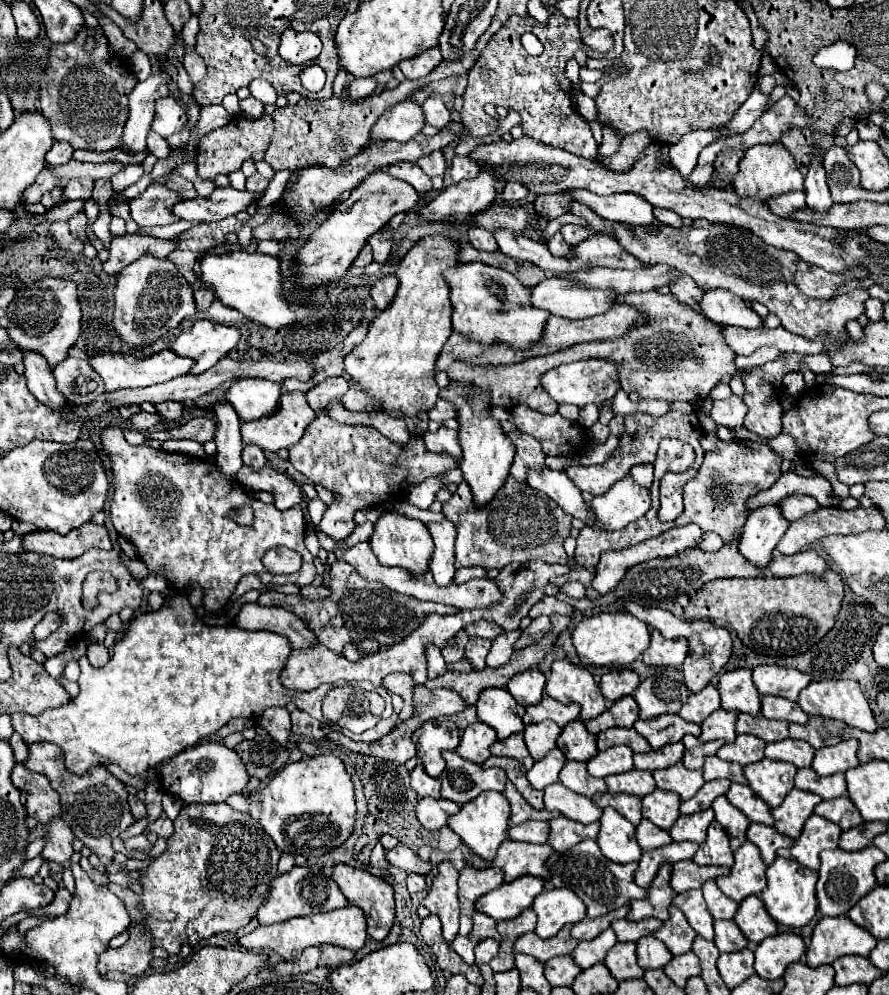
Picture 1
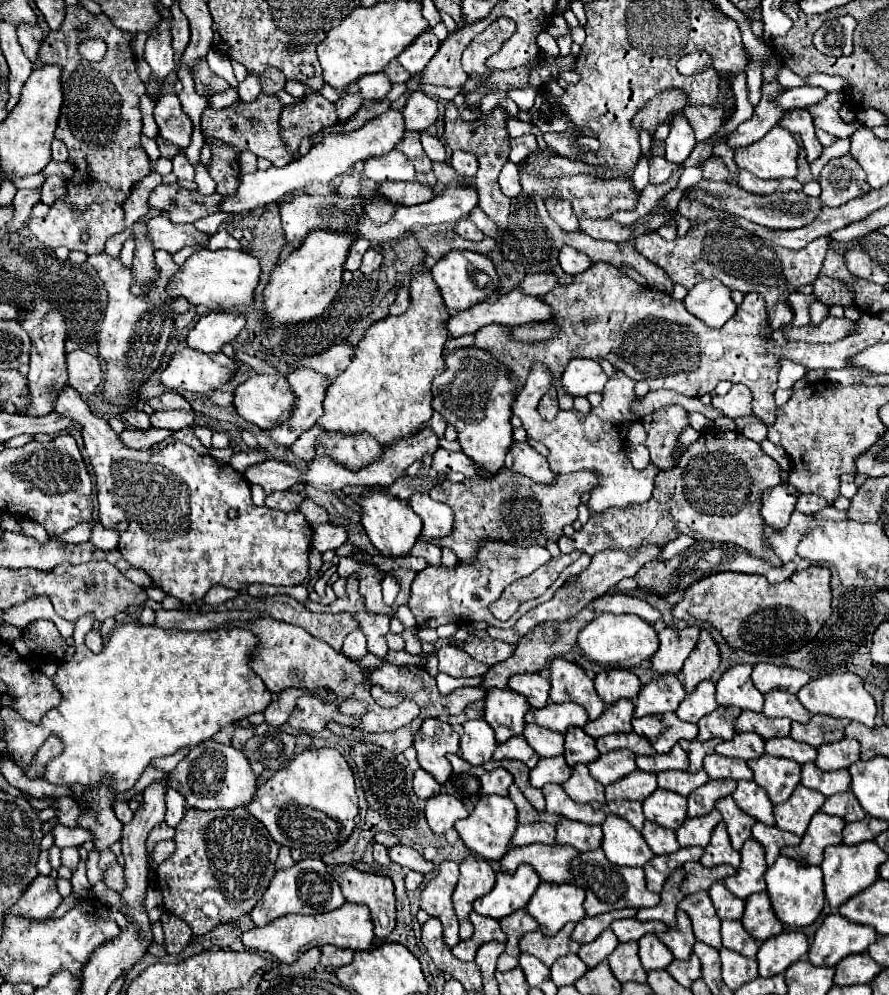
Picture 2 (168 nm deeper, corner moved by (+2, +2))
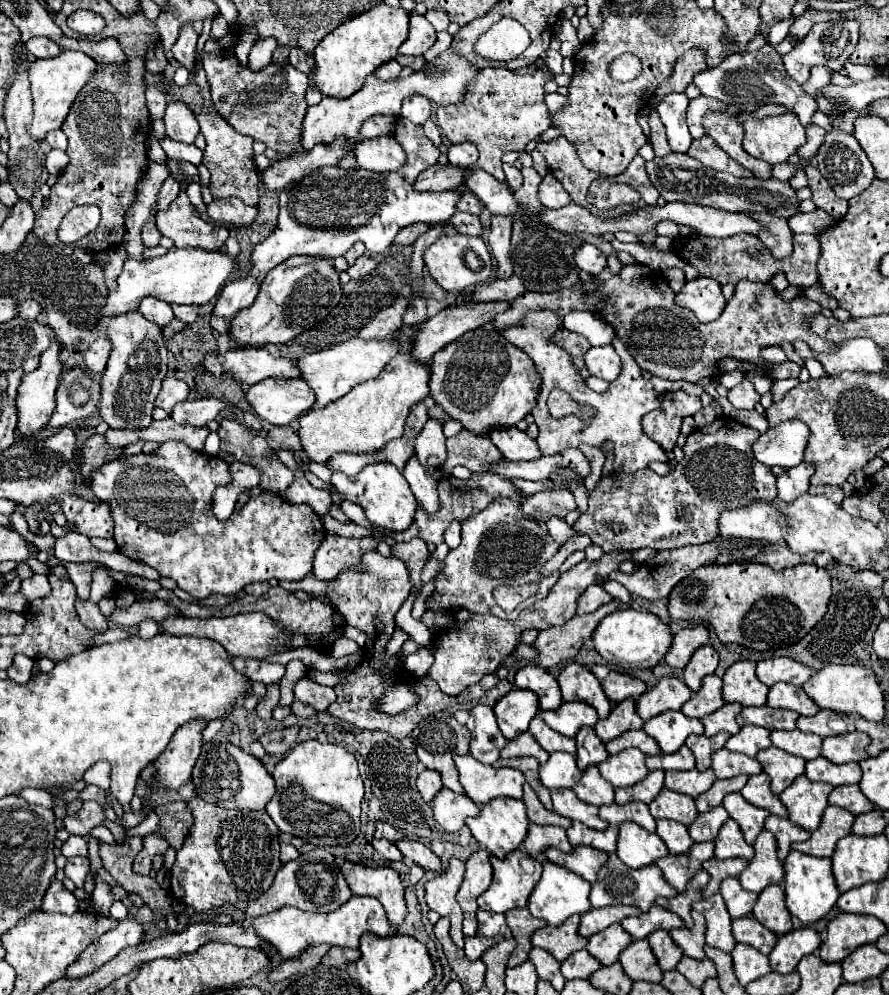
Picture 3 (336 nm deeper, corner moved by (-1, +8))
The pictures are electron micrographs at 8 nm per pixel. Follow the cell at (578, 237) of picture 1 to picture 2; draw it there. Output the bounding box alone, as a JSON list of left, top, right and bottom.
[545,199,579,233]

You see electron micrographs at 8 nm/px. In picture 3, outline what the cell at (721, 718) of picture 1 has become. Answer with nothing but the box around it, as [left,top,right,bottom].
[702,703,742,737]

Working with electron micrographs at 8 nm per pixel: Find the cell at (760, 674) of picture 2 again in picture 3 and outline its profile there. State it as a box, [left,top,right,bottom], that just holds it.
[756,657,812,687]

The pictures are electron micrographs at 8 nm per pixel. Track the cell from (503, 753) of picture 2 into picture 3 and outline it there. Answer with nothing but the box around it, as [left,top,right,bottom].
[502,731,550,763]

